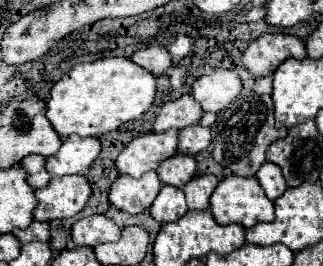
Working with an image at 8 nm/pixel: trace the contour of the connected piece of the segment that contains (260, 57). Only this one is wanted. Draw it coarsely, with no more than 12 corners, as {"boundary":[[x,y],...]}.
{"boundary":[[264,33],[242,61],[254,77],[272,75],[288,57],[306,57],[304,41]]}

